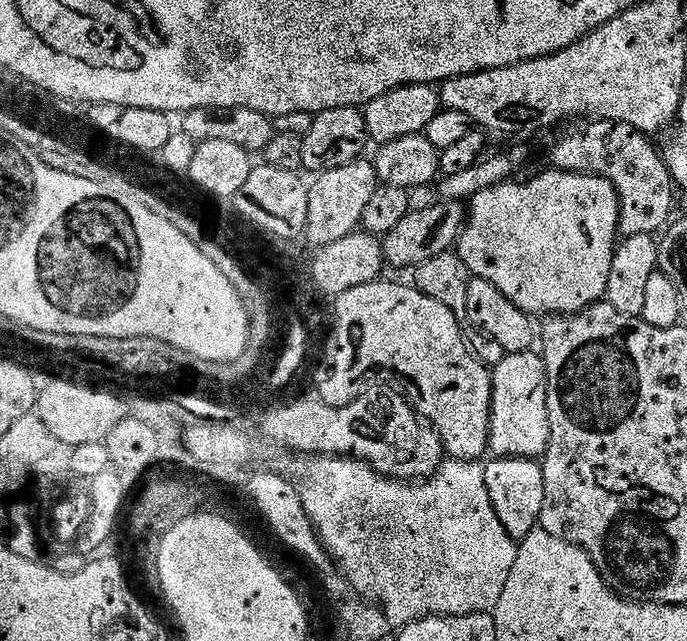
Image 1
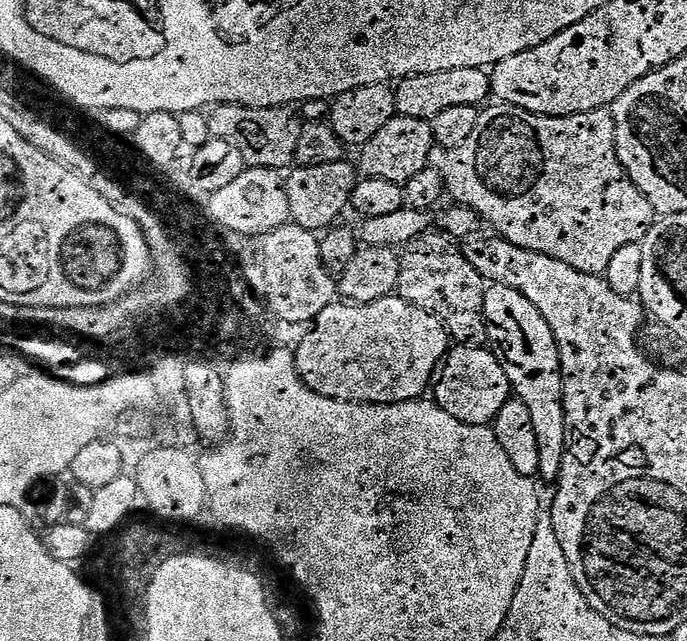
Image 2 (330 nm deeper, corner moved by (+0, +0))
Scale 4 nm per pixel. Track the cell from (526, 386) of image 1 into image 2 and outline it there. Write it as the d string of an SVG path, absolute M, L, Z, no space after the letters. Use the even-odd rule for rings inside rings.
M456 346L444 357L444 363L438 369L434 380L434 402L450 418L458 418L458 422L466 422L470 426L491 425L495 421L498 410L513 399L514 393L506 378L506 370L498 362L491 347L465 348Z

